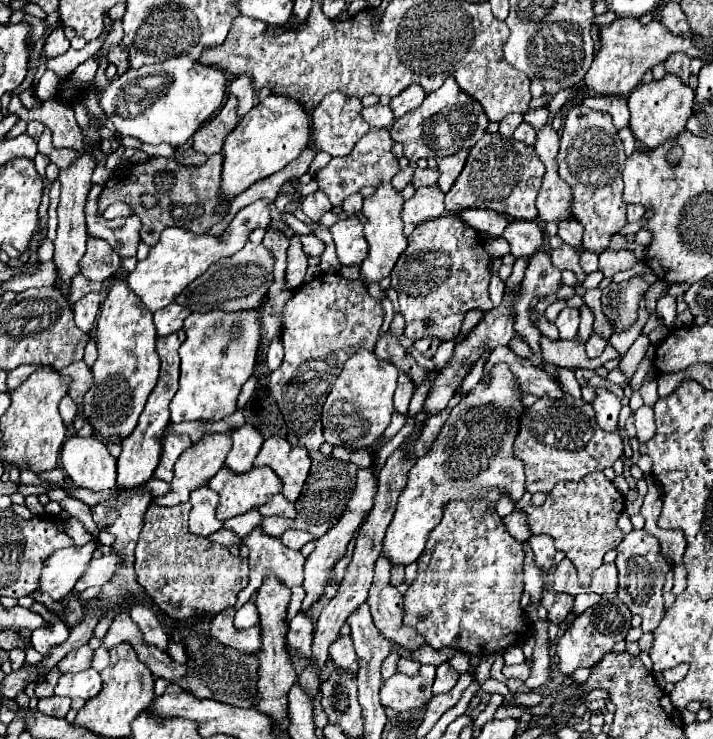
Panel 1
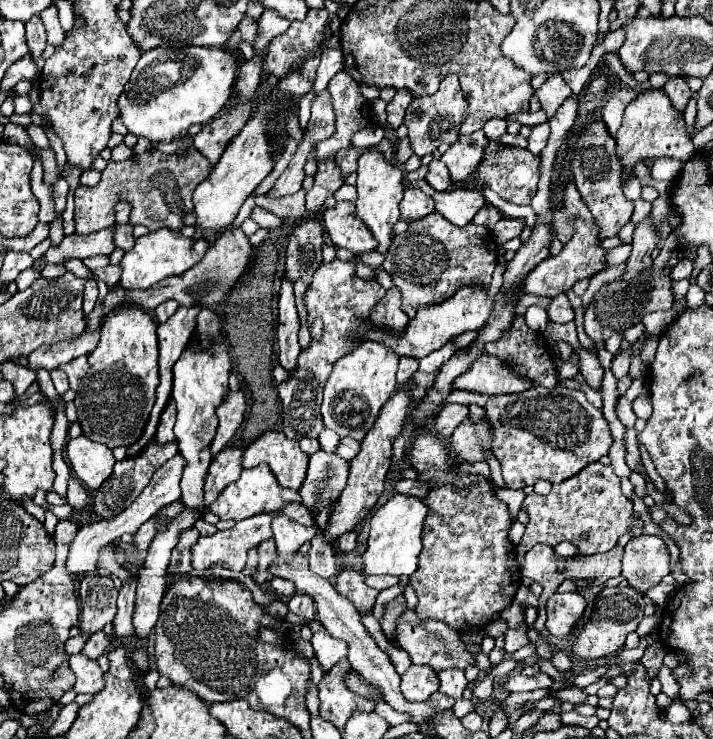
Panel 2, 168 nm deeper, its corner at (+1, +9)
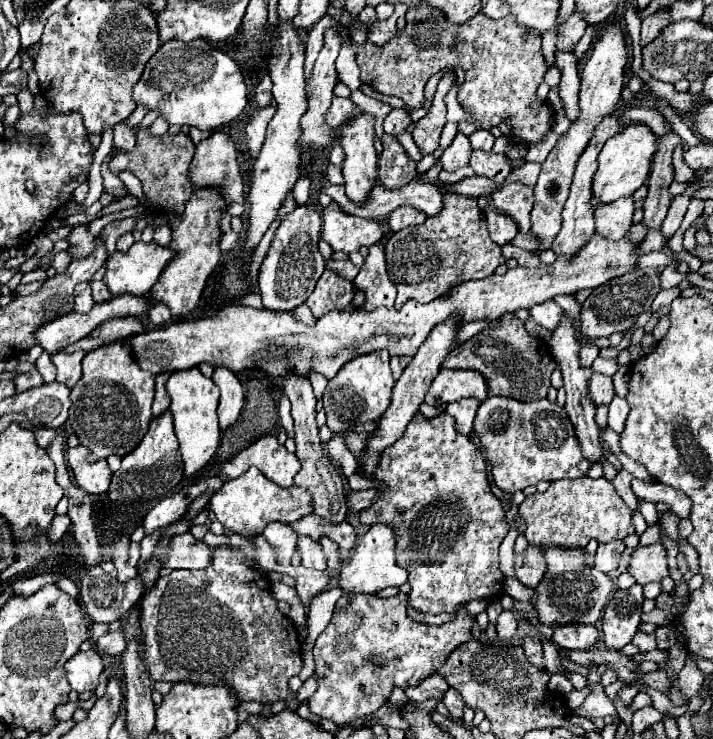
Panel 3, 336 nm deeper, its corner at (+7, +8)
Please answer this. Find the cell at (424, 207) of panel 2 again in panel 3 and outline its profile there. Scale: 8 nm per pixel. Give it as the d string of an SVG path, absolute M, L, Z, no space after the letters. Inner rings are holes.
M404 206L404 208L396 208L396 212L392 212L388 216L388 226L392 232L400 232L408 226L420 226L420 224L424 224L424 220L426 220L426 216L422 212L416 212L414 208Z

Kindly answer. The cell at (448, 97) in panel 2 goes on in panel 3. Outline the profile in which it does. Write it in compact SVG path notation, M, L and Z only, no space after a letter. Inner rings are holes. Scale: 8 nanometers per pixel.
M446 72L440 78L430 112L422 120L418 120L418 126L412 132L412 138L414 138L414 142L416 142L416 146L420 148L422 154L434 154L434 150L438 150L440 132L442 132L442 128L446 124L446 104L444 104L444 98L446 98L446 94L448 94L448 90L452 88L454 82L456 82L454 72Z

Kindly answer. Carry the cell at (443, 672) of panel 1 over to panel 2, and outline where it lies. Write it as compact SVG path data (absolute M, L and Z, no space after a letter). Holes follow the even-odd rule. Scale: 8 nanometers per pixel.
M442 669L442 671L438 671L438 679L440 679L438 691L444 695L450 695L454 699L460 699L462 691L468 685L462 669Z

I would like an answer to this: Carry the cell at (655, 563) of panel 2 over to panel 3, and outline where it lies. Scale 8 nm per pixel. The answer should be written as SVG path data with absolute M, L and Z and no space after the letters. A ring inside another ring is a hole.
M654 544L654 546L646 546L646 548L638 546L636 552L632 554L628 572L636 578L638 584L660 582L664 576L668 576L664 546L662 544Z

